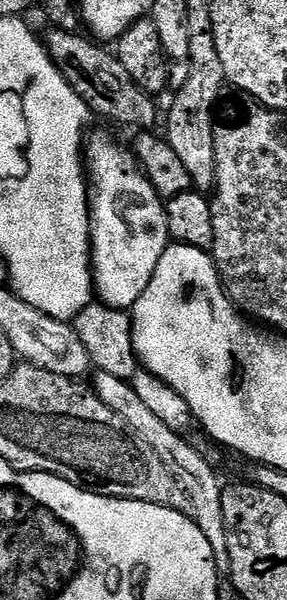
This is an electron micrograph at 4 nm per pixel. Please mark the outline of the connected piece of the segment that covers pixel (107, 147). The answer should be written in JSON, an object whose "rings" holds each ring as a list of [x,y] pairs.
{"rings":[[[108,136],[87,137],[86,172],[90,177],[94,292],[106,307],[130,310],[150,286],[158,258],[170,243],[165,201],[144,175],[135,151],[115,144]]]}

